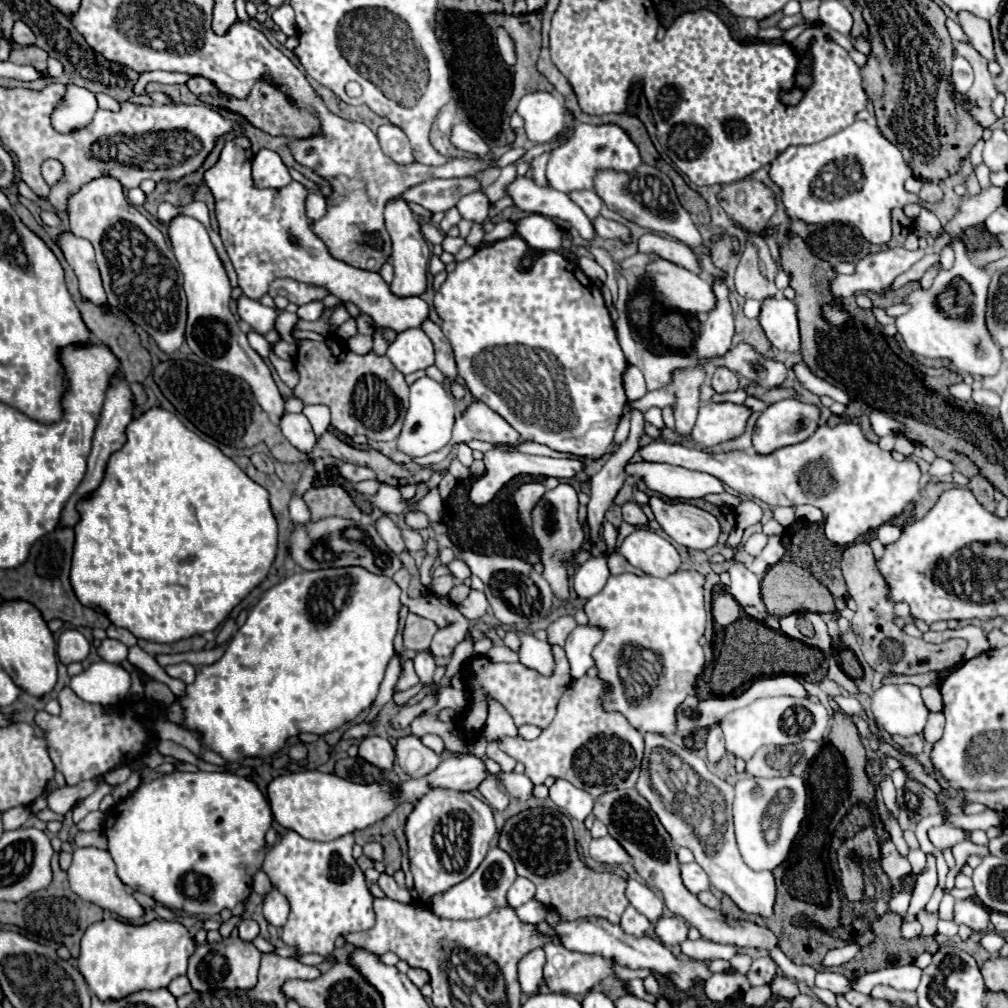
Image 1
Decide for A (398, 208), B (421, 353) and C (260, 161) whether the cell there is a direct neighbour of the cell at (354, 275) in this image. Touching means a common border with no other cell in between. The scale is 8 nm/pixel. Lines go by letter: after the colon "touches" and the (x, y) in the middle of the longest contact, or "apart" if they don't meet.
A: touches (401, 296)
B: touches (409, 328)
C: touches (258, 186)

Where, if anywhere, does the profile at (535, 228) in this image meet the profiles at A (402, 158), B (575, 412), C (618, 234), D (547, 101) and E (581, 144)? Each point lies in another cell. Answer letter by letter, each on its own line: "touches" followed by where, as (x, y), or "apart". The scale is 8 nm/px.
A: apart
B: touches (529, 251)
C: apart
D: apart
E: apart

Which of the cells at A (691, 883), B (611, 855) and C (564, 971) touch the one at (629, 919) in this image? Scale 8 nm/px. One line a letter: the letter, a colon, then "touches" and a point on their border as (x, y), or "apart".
A: apart
B: apart
C: apart

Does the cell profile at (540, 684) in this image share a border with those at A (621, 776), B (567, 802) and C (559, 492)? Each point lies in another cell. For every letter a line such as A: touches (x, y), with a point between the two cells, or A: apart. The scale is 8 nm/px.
A: touches (556, 705)
B: apart
C: apart

